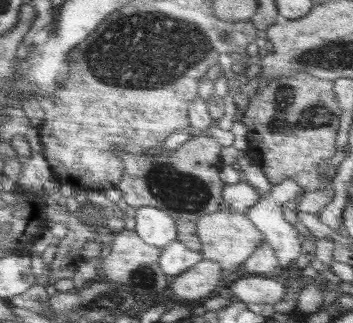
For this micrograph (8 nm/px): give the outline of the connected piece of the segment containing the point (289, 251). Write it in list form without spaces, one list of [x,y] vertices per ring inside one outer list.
[[[284,179],[280,184],[272,185],[272,191],[267,196],[261,196],[256,206],[252,206],[246,214],[255,223],[256,228],[259,228],[266,236],[268,244],[272,245],[282,270],[286,270],[290,266],[297,266],[296,260],[301,255],[302,245],[298,241],[298,230],[290,222],[286,221],[281,209],[284,203],[295,200],[300,194],[302,195],[303,191],[297,182],[291,179]]]

